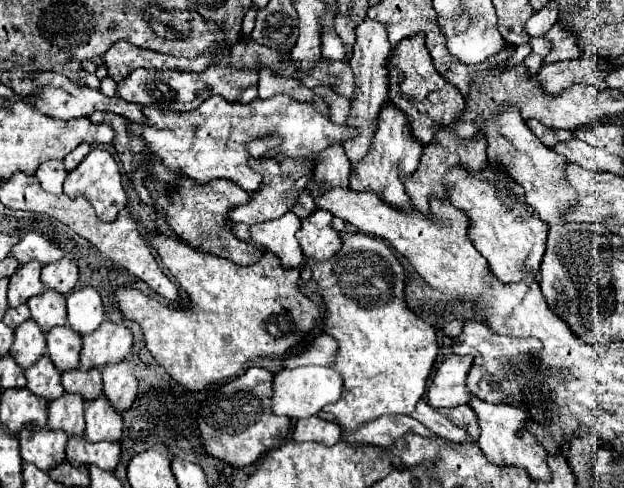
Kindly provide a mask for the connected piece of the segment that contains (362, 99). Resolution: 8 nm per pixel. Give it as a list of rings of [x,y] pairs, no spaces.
[[[365,17],[363,23],[357,25],[357,35],[355,35],[355,45],[353,45],[353,55],[349,59],[349,65],[353,67],[353,71],[357,73],[357,97],[353,99],[353,105],[351,105],[351,117],[347,119],[347,125],[353,125],[359,129],[359,135],[355,139],[351,139],[349,143],[345,143],[345,153],[351,161],[351,169],[357,167],[357,163],[367,155],[369,147],[371,147],[371,141],[373,141],[373,135],[377,131],[377,125],[379,125],[379,115],[381,115],[381,109],[389,103],[389,87],[387,87],[387,75],[385,75],[385,59],[387,59],[387,53],[389,53],[389,41],[387,41],[387,31],[385,31],[385,25],[381,25],[379,21],[375,19],[369,19]]]

